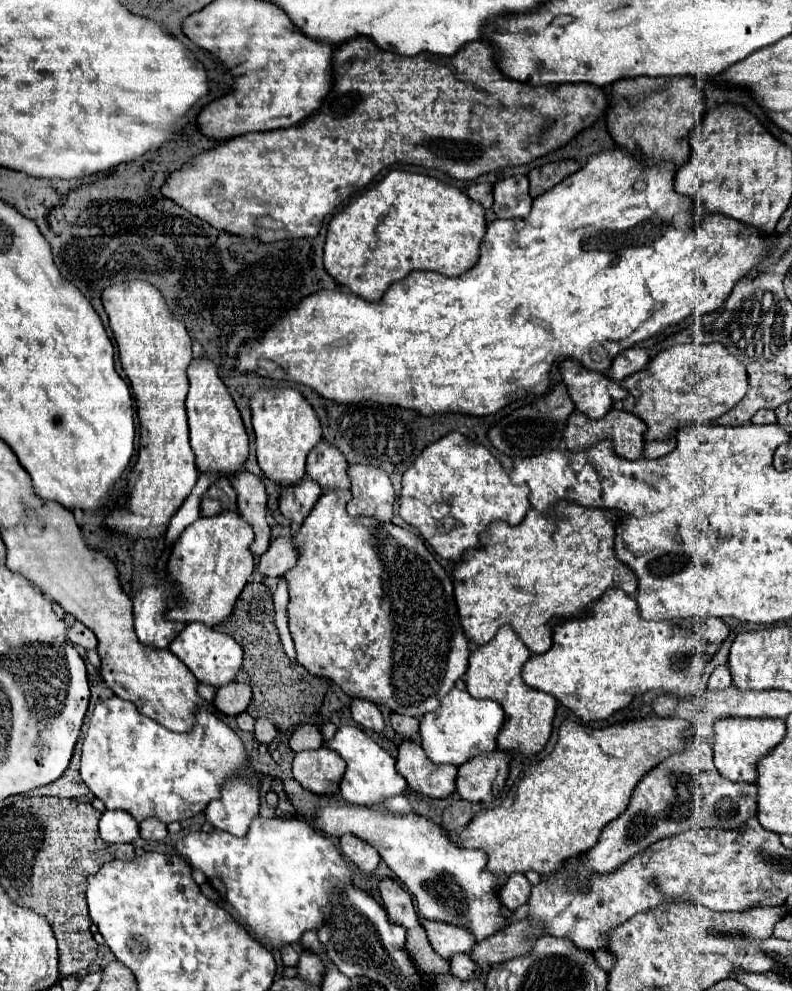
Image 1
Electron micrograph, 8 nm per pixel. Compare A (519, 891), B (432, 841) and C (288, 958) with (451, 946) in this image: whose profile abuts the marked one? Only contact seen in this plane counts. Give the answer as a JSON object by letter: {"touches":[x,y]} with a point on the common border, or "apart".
{"A":"apart","B":{"touches":[451,925]},"C":"apart"}

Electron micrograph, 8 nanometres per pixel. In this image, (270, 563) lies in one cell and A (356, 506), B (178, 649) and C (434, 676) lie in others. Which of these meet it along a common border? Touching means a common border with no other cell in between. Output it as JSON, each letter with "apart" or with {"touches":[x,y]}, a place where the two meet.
{"A":"apart","B":"apart","C":{"touches":[297,556]}}

